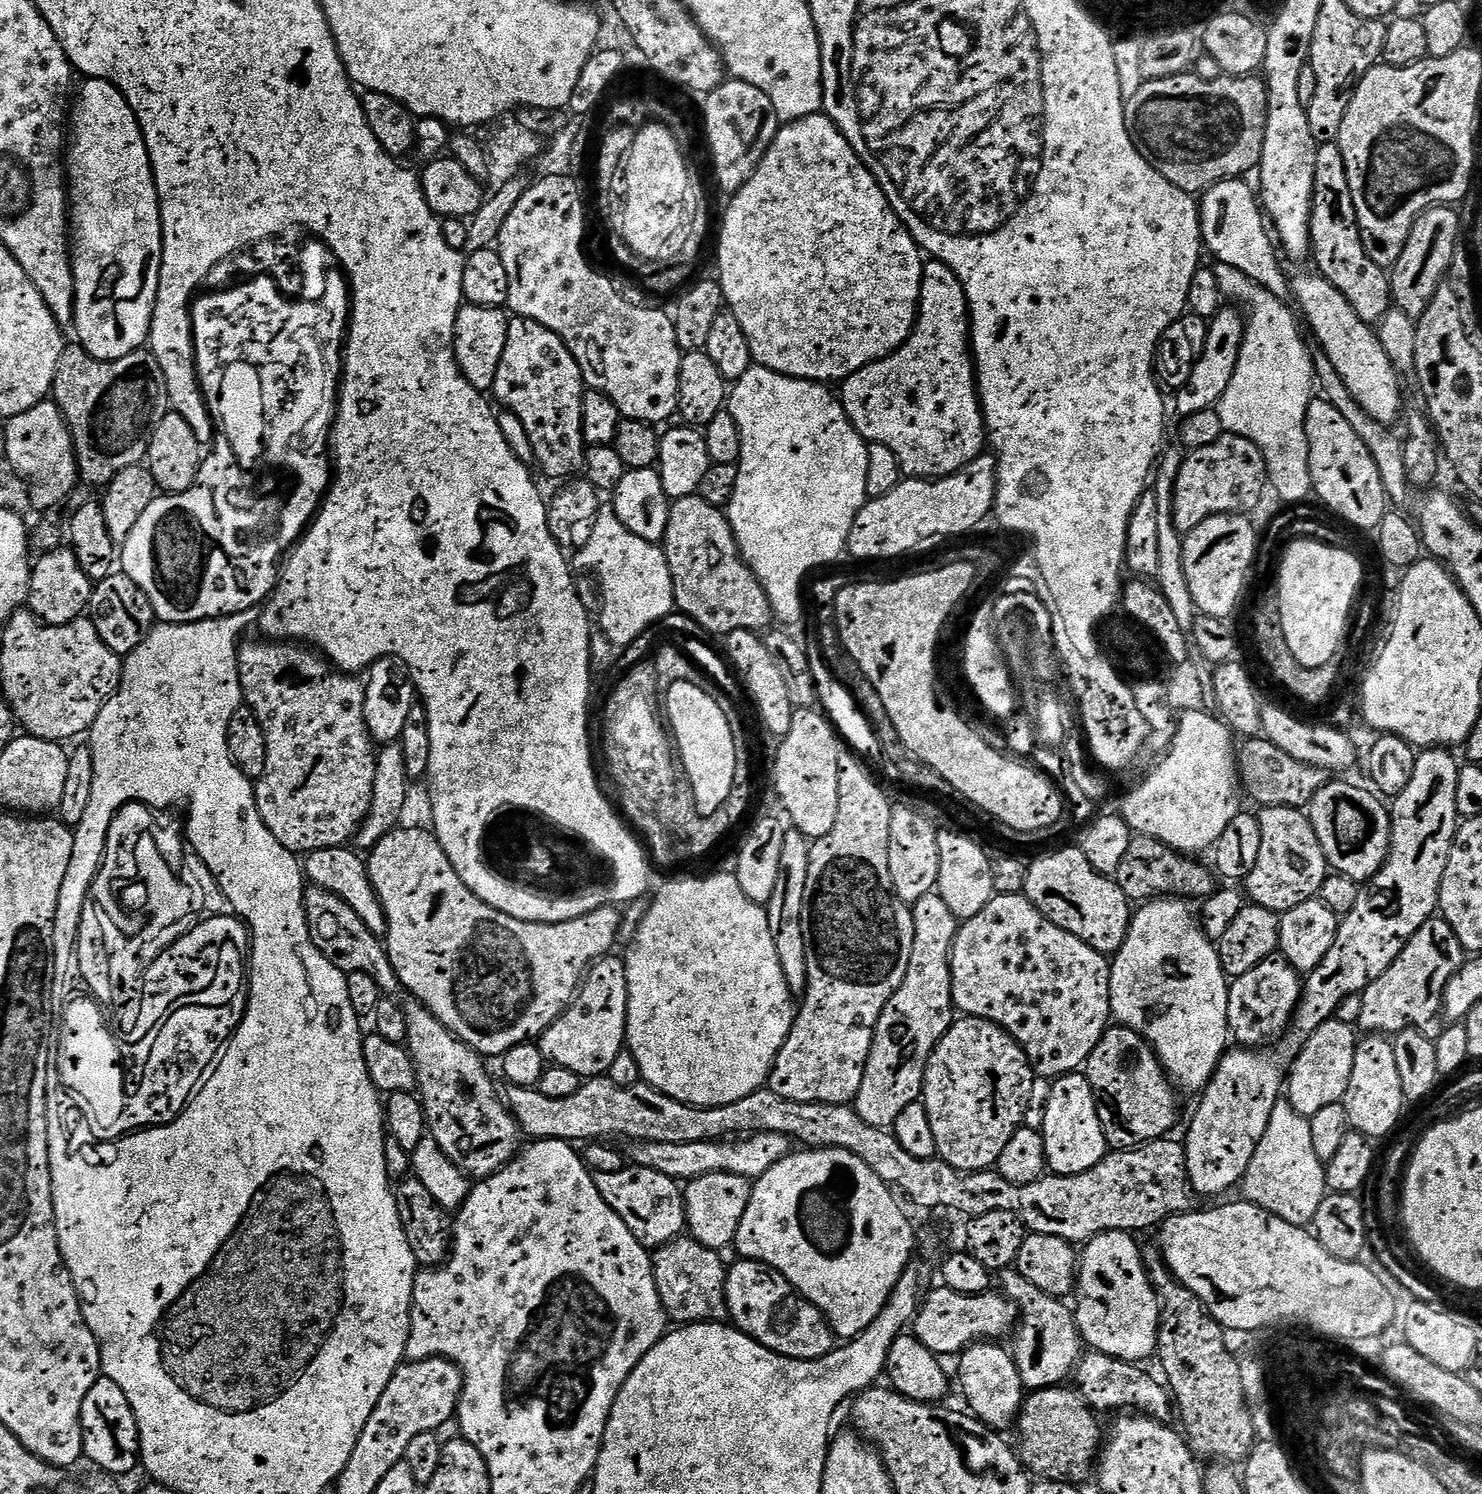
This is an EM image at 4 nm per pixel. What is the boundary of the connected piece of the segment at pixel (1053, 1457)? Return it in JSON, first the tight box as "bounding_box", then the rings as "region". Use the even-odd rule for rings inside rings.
{"bounding_box":[1018,1388,1102,1478],"region":[[[1042,1388],[1027,1397],[1027,1410],[1018,1418],[1018,1448],[1025,1465],[1033,1473],[1053,1472],[1056,1475],[1053,1477],[1056,1478],[1076,1478],[1079,1472],[1086,1471],[1094,1462],[1096,1464],[1101,1455],[1102,1442],[1100,1446],[1100,1420],[1096,1417],[1097,1409],[1083,1392],[1072,1388]]]}

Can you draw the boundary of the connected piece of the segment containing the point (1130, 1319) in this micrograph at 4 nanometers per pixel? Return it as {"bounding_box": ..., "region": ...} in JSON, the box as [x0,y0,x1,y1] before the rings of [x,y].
{"bounding_box":[1078,1232,1160,1362],"region":[[[1104,1232],[1092,1237],[1082,1252],[1078,1281],[1081,1302],[1100,1316],[1104,1327],[1100,1336],[1103,1351],[1121,1360],[1144,1362],[1160,1344],[1160,1300],[1136,1240],[1131,1232]]]}

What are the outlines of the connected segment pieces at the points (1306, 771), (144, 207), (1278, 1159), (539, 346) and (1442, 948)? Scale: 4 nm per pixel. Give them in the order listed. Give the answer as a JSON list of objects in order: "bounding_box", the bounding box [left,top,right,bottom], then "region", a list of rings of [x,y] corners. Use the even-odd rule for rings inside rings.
[{"bounding_box":[1238,739,1325,808],"region":[[[1259,739],[1246,741],[1238,758],[1238,774],[1246,787],[1247,795],[1249,792],[1263,806],[1300,808],[1304,796],[1312,796],[1316,791],[1317,795],[1325,787],[1325,769],[1310,764],[1307,760],[1299,760],[1270,739]]]},{"bounding_box":[68,77,164,360],"region":[[[93,77],[88,81],[72,110],[72,126],[74,122],[74,142],[70,144],[68,154],[68,193],[70,216],[74,221],[74,255],[70,260],[74,288],[76,284],[76,326],[84,335],[84,344],[89,348],[91,355],[97,360],[117,360],[131,352],[141,351],[148,343],[148,335],[152,329],[152,315],[158,298],[160,285],[160,271],[164,257],[164,219],[161,214],[162,197],[156,184],[155,165],[152,162],[150,142],[148,144],[140,120],[136,114],[135,105],[130,104],[125,94],[118,88],[115,81],[107,77]]]},{"bounding_box":[1240,1100,1328,1223],"region":[[[1286,1100],[1276,1104],[1264,1143],[1259,1154],[1251,1159],[1240,1183],[1240,1191],[1247,1203],[1257,1204],[1273,1215],[1290,1219],[1292,1223],[1301,1223],[1313,1219],[1327,1199],[1328,1178],[1316,1146],[1314,1128],[1309,1122],[1311,1119],[1289,1104]]]},{"bounding_box":[496,326,586,464],"region":[[[540,326],[537,332],[515,333],[514,343],[506,353],[507,363],[512,363],[505,370],[504,376],[508,380],[500,380],[496,384],[496,396],[504,404],[509,404],[516,411],[515,415],[524,421],[527,435],[544,443],[546,451],[552,455],[556,464],[576,464],[585,459],[586,445],[582,430],[582,406],[584,405],[584,368],[578,357],[572,353],[572,348],[551,327]]]},{"bounding_box":[1358,918,1466,1034],"region":[[[1433,918],[1427,921],[1416,935],[1412,936],[1411,942],[1404,948],[1399,958],[1386,970],[1386,974],[1371,981],[1364,989],[1364,1005],[1358,1024],[1361,1029],[1375,1030],[1380,1034],[1399,1034],[1406,1028],[1413,1026],[1425,1026],[1440,1012],[1440,1003],[1445,1003],[1446,993],[1452,983],[1453,976],[1464,967],[1466,955],[1460,945],[1460,936],[1441,918]]]}]

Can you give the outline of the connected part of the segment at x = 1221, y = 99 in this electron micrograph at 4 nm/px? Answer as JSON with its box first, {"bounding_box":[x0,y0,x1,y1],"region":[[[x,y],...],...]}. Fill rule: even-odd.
{"bounding_box":[1134,74,1269,190],"region":[[[1185,74],[1141,85],[1136,92],[1136,112],[1134,108],[1139,139],[1177,184],[1192,190],[1211,189],[1221,180],[1235,180],[1251,168],[1261,167],[1269,95],[1267,83],[1259,75],[1202,78]]]}

